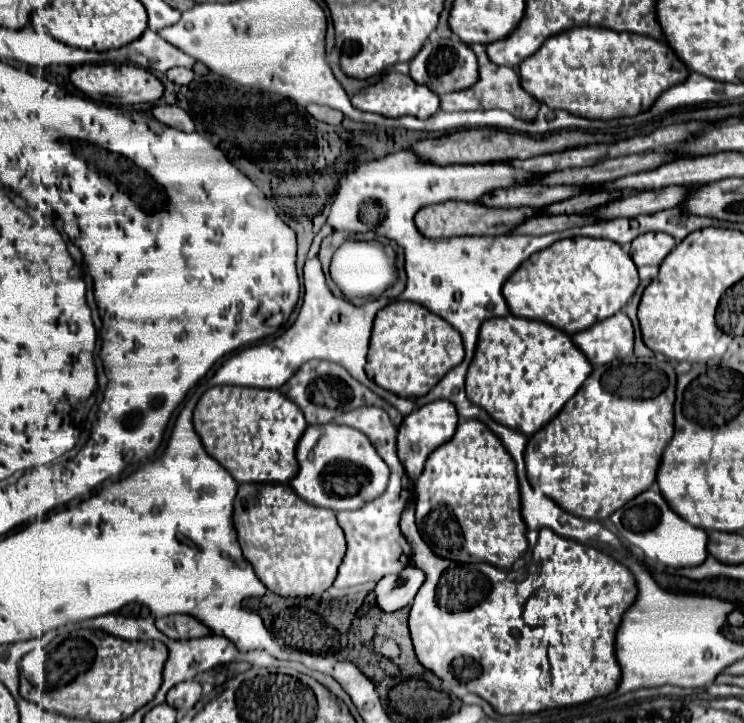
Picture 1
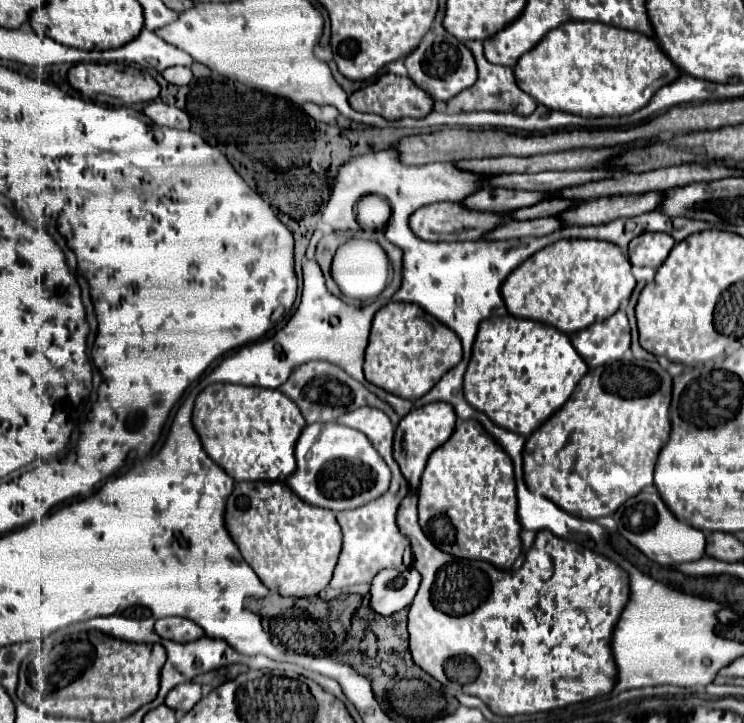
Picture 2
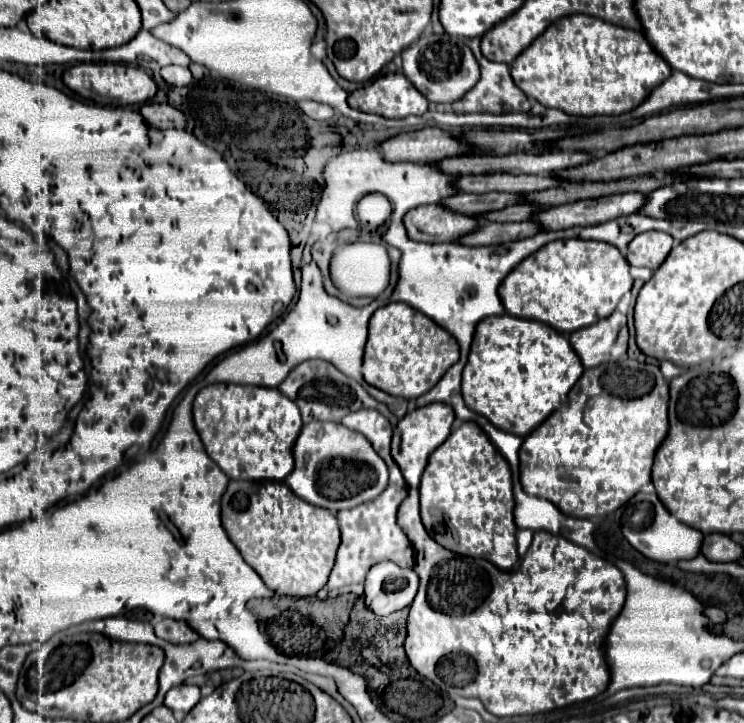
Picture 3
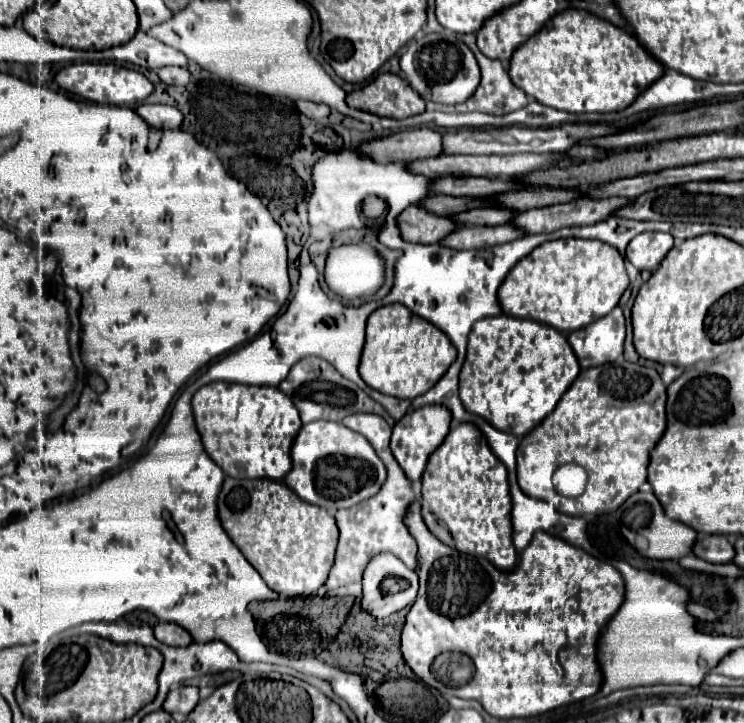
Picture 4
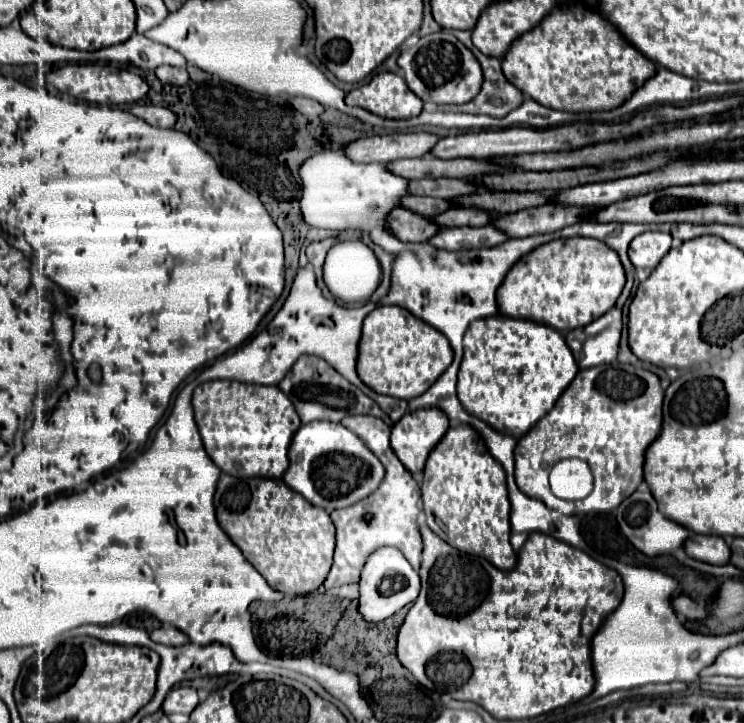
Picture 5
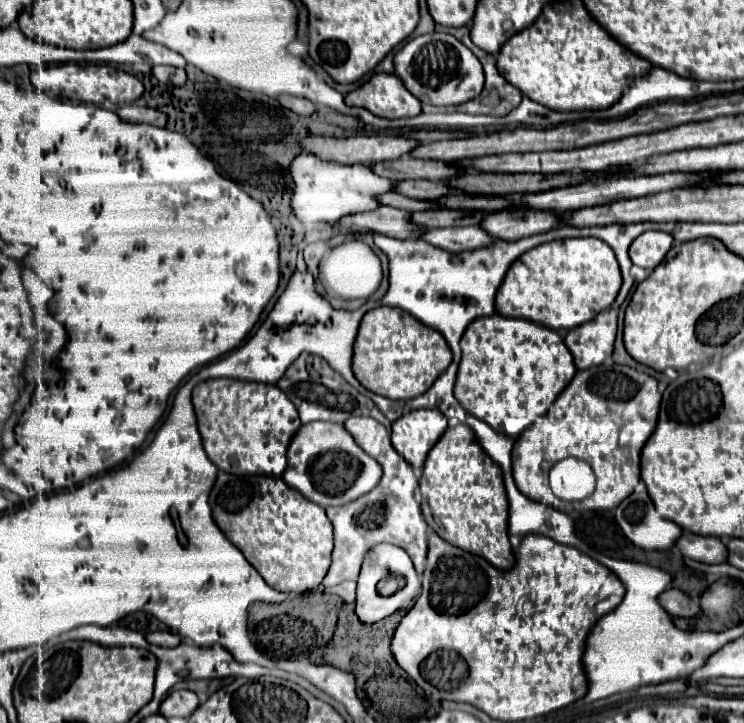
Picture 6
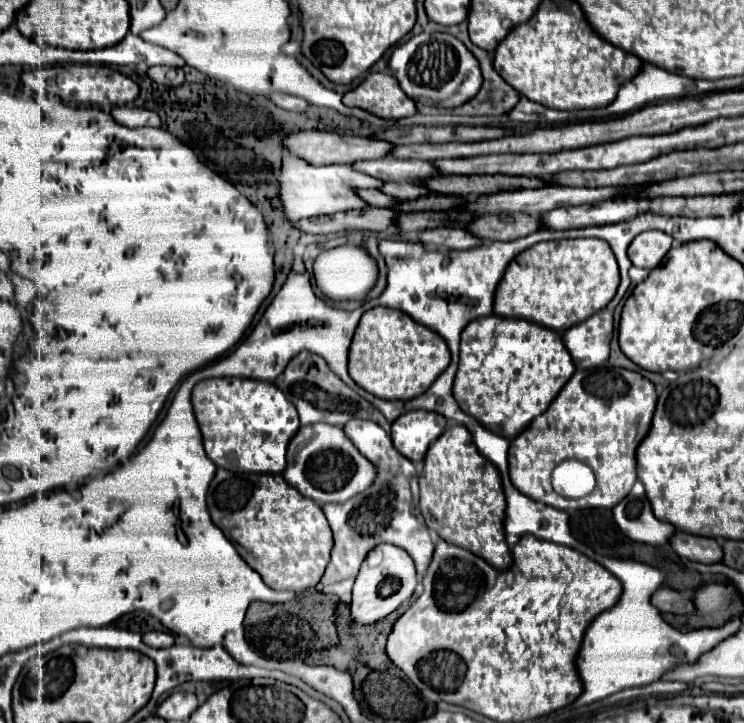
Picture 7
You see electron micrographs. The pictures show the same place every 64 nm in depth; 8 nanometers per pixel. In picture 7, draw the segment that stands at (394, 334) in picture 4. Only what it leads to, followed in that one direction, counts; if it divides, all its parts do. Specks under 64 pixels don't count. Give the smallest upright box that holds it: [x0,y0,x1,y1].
[348,306,450,400]

